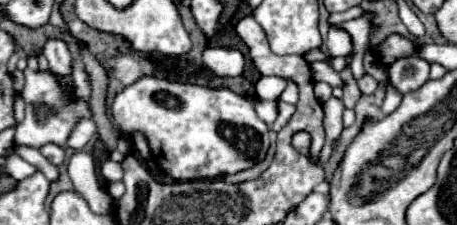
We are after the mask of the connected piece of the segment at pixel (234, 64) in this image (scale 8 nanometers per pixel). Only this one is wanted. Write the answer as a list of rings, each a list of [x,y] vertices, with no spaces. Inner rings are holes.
[[[207,47],[203,53],[203,63],[213,69],[219,77],[237,77],[243,73],[245,57],[237,49]]]

